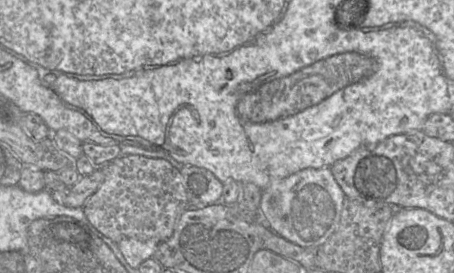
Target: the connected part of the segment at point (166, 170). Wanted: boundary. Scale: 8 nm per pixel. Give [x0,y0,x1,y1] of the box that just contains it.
[82,155,190,243]

